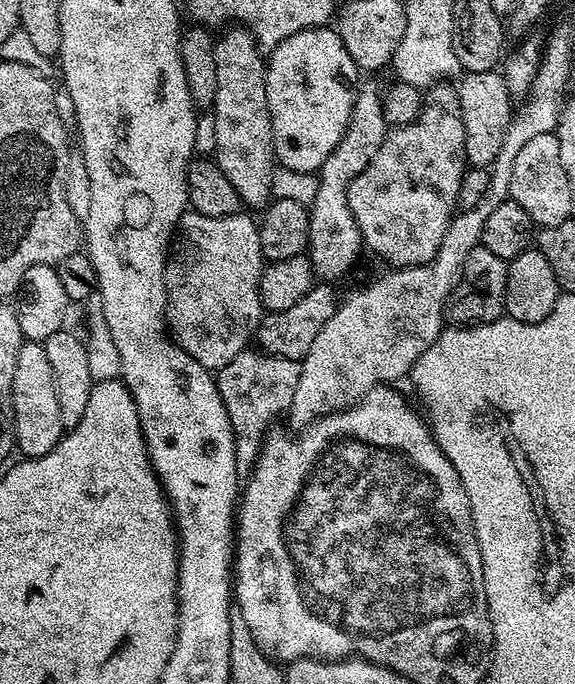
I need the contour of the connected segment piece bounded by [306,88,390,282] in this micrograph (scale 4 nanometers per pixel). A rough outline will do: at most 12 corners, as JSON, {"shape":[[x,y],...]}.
{"shape":[[379,91],[352,113],[318,173],[306,255],[321,281],[356,264],[364,239],[348,183],[378,154],[390,125]]}

